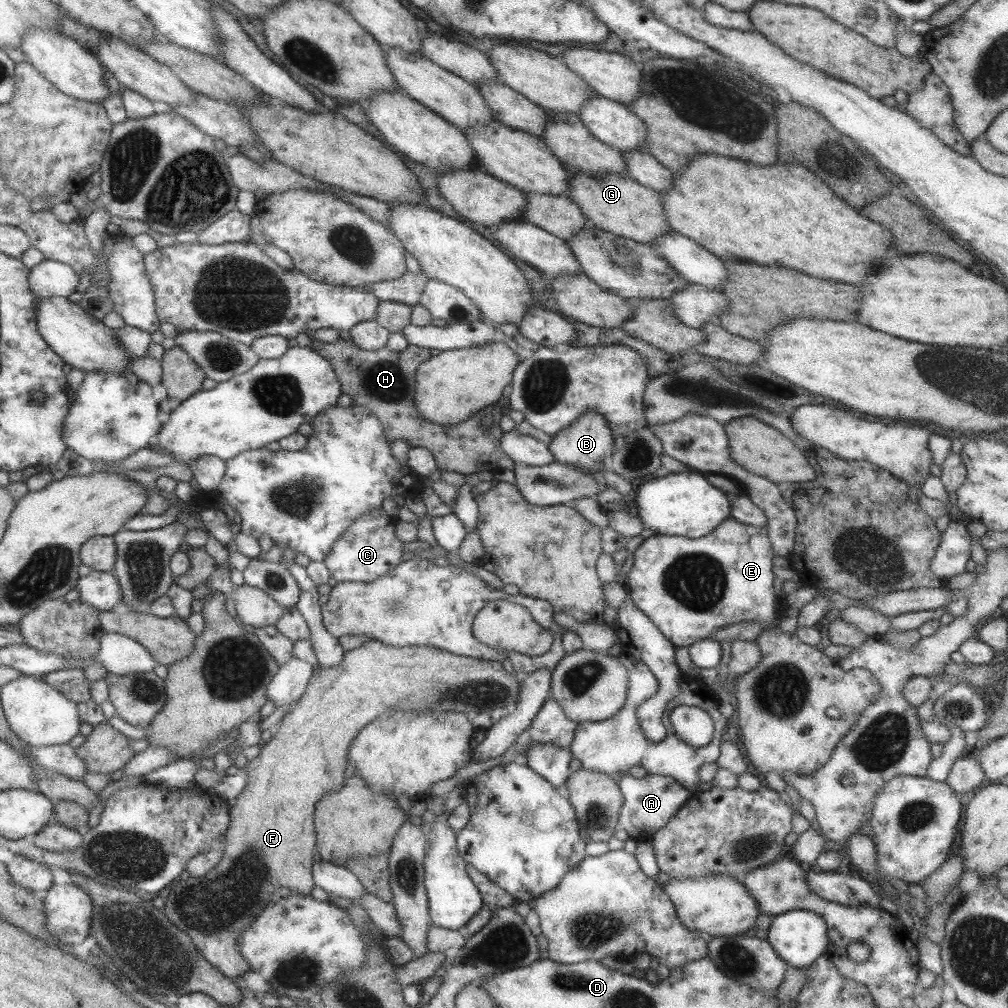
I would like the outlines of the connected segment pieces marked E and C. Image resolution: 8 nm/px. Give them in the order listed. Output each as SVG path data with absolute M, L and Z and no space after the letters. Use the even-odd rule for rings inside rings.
M732 517L727 518L723 524L720 524L720 527L717 527L711 534L702 536L702 538L688 539L685 538L685 536L656 534L645 539L634 554L634 566L630 569L628 574L629 578L623 585L625 590L628 592L630 599L633 600L634 605L636 605L638 609L642 610L642 612L646 613L646 616L656 624L660 629L660 632L664 633L672 644L675 644L676 647L689 648L696 641L710 637L710 634L714 634L718 628L724 628L724 626L731 624L756 620L758 622L766 623L768 628L779 626L779 621L776 620L776 615L778 615L778 613L783 613L783 608L781 607L781 602L778 600L776 590L774 589L775 575L772 568L774 566L773 559L775 556L766 527L756 527L743 524Z
M382 507L358 517L347 531L339 536L324 561L331 578L338 582L374 583L387 572L396 569L398 564L403 562L403 554L405 558L410 556L404 549L404 543L396 536L395 524L398 521L398 516L388 516Z

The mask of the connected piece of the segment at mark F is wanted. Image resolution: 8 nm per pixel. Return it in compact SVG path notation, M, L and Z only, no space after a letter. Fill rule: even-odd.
M376 639L345 652L339 666L320 665L320 670L314 667L305 694L284 714L280 728L270 741L260 745L259 755L244 767L248 784L231 802L230 826L225 832L222 860L211 870L212 874L200 876L200 888L196 888L198 878L188 875L183 877L188 878L184 880L184 894L182 880L171 885L170 888L174 888L166 900L168 920L188 933L204 958L224 976L235 980L250 972L252 967L238 951L240 934L254 922L260 910L266 908L276 888L290 888L308 895L312 892L315 886L312 866L314 852L317 852L316 806L327 792L338 791L344 786L348 750L358 733L372 721L386 717L390 709L462 711L468 718L479 712L512 710L520 694L520 680L520 674L508 673L496 660L458 656L430 646L396 648Z

